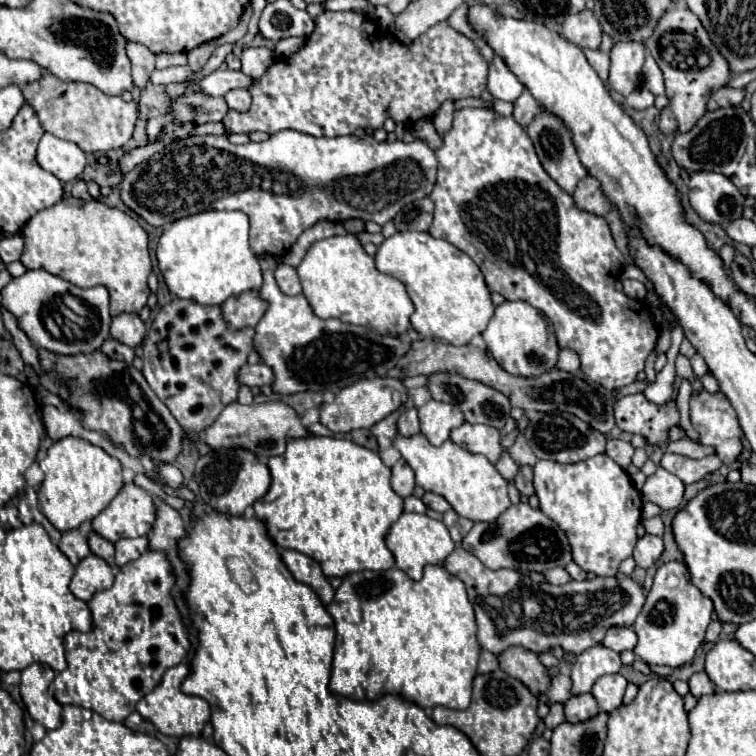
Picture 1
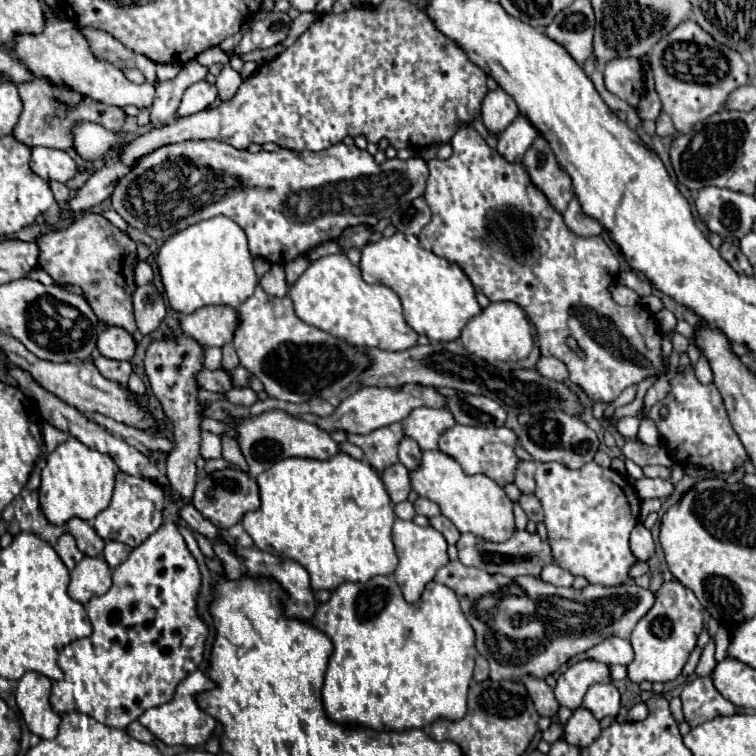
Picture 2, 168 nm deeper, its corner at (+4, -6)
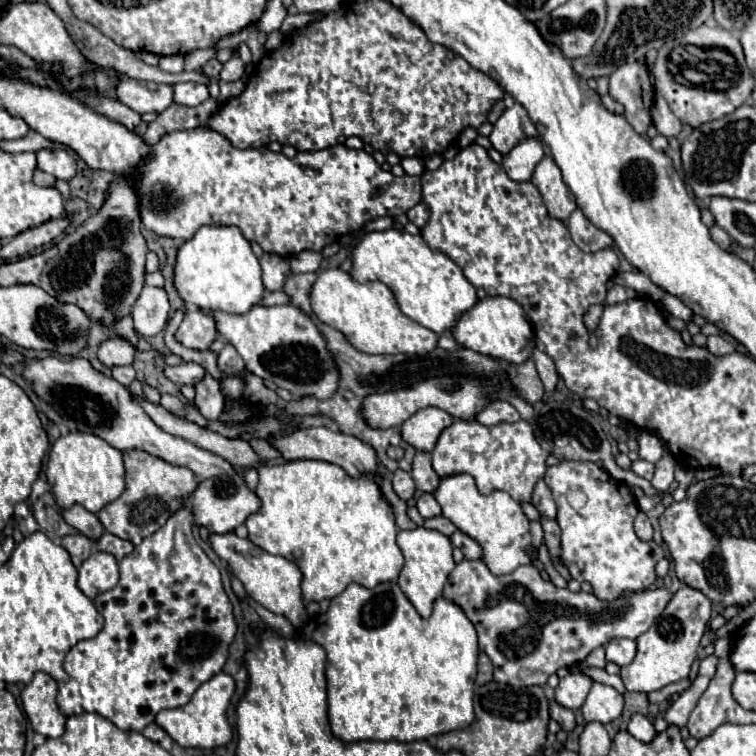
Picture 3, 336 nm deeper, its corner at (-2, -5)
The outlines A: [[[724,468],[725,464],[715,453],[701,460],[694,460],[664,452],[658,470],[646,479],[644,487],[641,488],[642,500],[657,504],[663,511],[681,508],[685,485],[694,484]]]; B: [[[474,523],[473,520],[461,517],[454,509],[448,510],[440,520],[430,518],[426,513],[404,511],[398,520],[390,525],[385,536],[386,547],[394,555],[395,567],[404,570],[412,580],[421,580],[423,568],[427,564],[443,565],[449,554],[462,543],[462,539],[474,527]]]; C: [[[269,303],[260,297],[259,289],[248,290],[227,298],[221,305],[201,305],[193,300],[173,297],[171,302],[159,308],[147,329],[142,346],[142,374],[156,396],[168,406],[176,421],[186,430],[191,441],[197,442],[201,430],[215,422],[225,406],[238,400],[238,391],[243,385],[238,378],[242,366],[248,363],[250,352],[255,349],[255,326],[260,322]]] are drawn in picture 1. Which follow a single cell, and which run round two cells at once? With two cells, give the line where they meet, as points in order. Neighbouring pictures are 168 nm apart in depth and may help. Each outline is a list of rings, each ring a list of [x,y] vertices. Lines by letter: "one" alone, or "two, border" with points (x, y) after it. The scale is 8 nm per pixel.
A: two, border (659, 467), (661, 466), (673, 473), (684, 485)
B: two, border (443, 519), (443, 524), (456, 545)
C: two, border (221, 305), (220, 312), (230, 328), (238, 329), (248, 325), (254, 327)

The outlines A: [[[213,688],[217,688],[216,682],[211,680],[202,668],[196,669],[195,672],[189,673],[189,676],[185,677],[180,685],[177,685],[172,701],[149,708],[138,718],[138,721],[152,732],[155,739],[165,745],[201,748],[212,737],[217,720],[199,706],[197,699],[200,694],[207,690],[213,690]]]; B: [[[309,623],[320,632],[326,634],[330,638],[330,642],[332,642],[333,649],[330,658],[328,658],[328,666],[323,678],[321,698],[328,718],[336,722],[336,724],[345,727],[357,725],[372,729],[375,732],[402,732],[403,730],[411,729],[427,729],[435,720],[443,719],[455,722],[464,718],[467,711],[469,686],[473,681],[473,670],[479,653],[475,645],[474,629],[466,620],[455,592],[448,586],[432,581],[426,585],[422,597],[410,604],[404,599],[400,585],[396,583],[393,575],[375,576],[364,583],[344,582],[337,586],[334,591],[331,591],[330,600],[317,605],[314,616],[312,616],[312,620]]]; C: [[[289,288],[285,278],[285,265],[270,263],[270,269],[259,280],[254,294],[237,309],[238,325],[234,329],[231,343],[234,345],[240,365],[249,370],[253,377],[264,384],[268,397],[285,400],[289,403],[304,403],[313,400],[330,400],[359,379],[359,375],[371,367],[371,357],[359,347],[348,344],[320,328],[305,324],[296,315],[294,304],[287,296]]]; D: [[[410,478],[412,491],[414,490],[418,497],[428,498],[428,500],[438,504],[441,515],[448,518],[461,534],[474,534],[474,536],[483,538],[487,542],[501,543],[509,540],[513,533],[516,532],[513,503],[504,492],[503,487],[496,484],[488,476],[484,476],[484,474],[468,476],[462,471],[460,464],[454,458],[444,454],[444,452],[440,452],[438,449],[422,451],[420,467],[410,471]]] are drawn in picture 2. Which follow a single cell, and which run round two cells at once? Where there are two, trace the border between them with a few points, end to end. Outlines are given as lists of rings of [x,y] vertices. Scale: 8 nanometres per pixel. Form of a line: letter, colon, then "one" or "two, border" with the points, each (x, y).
A: one
B: one
C: two, border (259, 286), (270, 295), (286, 295)
D: one

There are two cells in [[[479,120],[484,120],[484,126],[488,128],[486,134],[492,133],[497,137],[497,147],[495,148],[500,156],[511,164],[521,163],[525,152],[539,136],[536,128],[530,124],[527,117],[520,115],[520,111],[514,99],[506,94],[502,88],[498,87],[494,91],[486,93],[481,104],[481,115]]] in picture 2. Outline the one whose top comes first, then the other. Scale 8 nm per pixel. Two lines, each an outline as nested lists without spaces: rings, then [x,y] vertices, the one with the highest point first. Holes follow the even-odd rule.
[[[498,87],[483,98],[479,120],[484,120],[484,126],[488,128],[486,134],[492,133],[497,137],[518,115],[520,111],[514,99]]]
[[[518,115],[512,124],[509,124],[508,128],[497,136],[495,149],[507,162],[518,164],[522,162],[525,152],[529,150],[538,136],[539,133],[527,117]]]

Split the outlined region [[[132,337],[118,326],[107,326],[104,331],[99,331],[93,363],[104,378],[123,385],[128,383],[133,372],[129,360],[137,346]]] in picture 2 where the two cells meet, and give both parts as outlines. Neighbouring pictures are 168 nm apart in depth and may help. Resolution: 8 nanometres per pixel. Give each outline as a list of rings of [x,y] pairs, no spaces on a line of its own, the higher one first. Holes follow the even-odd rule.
[[[107,326],[104,331],[99,331],[96,341],[96,354],[102,355],[110,360],[129,361],[136,351],[136,342],[131,334],[128,334],[124,328],[118,326]]]
[[[94,354],[93,363],[100,371],[100,374],[108,380],[126,385],[129,376],[132,374],[132,366],[129,361],[110,360],[99,354]]]

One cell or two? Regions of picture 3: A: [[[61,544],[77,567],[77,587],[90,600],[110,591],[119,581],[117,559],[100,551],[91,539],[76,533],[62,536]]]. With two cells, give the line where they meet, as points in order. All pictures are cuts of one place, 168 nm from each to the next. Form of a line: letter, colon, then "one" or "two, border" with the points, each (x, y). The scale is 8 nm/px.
A: two, border (93, 543), (88, 557), (77, 568)

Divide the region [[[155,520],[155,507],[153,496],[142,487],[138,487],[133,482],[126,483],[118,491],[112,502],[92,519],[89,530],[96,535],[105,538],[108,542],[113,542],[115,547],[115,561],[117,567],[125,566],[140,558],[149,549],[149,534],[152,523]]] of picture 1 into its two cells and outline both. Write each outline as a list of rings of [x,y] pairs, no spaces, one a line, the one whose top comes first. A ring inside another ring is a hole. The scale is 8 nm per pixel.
[[[133,482],[126,483],[118,491],[112,502],[92,519],[89,530],[96,535],[105,538],[108,542],[116,543],[125,538],[139,538],[149,536],[152,523],[155,520],[155,507],[153,496],[142,487],[138,487]]]
[[[142,536],[139,538],[125,538],[118,540],[114,543],[115,547],[115,561],[117,567],[125,566],[140,558],[141,554],[144,554],[149,549],[149,537]]]

